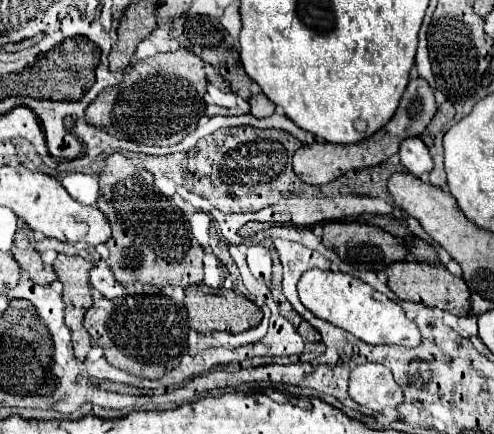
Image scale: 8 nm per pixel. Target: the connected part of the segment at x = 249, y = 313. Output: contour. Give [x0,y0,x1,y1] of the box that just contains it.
[185,284,261,334]

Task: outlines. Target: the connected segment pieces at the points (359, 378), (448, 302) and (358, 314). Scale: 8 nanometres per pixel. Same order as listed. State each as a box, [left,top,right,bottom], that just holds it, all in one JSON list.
[[349,364,401,412],[387,262,471,316],[297,268,421,346]]

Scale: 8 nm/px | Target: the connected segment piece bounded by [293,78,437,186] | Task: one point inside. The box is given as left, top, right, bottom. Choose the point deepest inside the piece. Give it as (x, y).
(318, 164)

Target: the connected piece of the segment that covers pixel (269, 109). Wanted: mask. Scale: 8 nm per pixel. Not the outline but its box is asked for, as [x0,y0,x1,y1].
[249,92,275,118]

